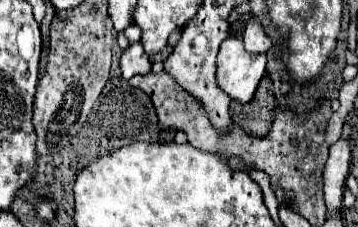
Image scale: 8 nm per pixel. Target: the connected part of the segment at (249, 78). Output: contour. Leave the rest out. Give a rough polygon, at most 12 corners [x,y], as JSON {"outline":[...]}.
{"outline":[[227,38],[217,56],[217,86],[245,104],[265,74],[265,54]]}

